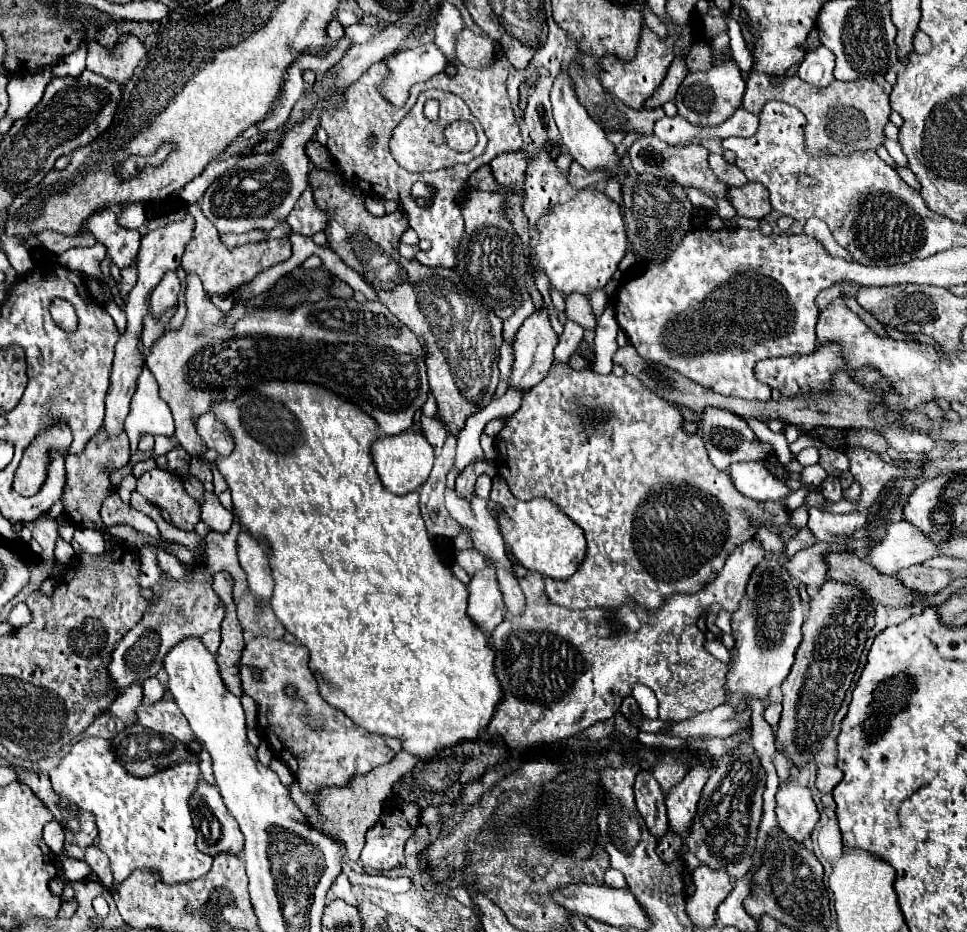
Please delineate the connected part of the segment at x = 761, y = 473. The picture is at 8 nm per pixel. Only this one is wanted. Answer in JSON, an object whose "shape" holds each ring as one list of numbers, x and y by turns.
{"shape":[[738,462,730,466,730,478,736,490,756,502,784,500,790,494,790,488,774,478,764,462]]}

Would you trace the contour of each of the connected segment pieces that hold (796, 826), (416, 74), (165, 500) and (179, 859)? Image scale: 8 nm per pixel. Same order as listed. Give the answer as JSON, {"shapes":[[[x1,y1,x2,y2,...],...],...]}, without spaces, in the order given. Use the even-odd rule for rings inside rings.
{"shapes":[[[798,780,782,784,776,794,776,812,780,830,794,842,800,842,800,846,806,846,820,818,810,788,798,784]],[[428,42,396,52,388,60,384,60,384,64,390,68,390,76,382,84,382,94,394,106,404,106,408,90,416,82,426,82,434,74,444,72,448,66,448,58,434,42]],[[148,470,138,480,136,492,140,492,144,498,152,498,152,504,166,508,174,526,180,530,192,530,192,526,196,526,200,520,198,502,184,492,180,476,168,470]],[[82,738,60,764,48,774,54,792,96,816,98,848,108,856,114,884,124,882,132,870,152,870,164,884,192,882,212,868,212,858,196,848,196,830,192,826,190,798,200,782,200,768,194,762,182,762,148,778,130,776,122,764,106,758,108,740]]]}

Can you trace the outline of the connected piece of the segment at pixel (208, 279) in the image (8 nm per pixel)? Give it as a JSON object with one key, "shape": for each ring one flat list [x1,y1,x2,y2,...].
{"shape":[[198,204,188,206,188,212,196,218,194,232,202,232,202,238,210,238,216,242,216,244,206,242,202,246,202,284,208,294,230,294,234,288,250,282,264,268,270,268,278,262,284,262,292,254,292,244,286,238,276,238,276,240,268,240,268,242,252,242,252,244,244,244,244,246,234,246,232,250,228,250,220,242,220,232,216,230,216,226,208,218,204,218]]}

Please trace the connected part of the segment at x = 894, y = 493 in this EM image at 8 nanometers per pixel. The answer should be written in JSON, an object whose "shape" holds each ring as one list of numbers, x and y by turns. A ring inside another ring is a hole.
{"shape":[[908,476,908,478,890,480,884,486,884,490,880,492,880,498,868,508,868,512,866,512,868,524,866,524,866,528,862,528,866,532,866,538,872,540,872,544,884,540,888,524,906,520,904,502,910,498,916,484,918,484,918,480,914,476]]}

